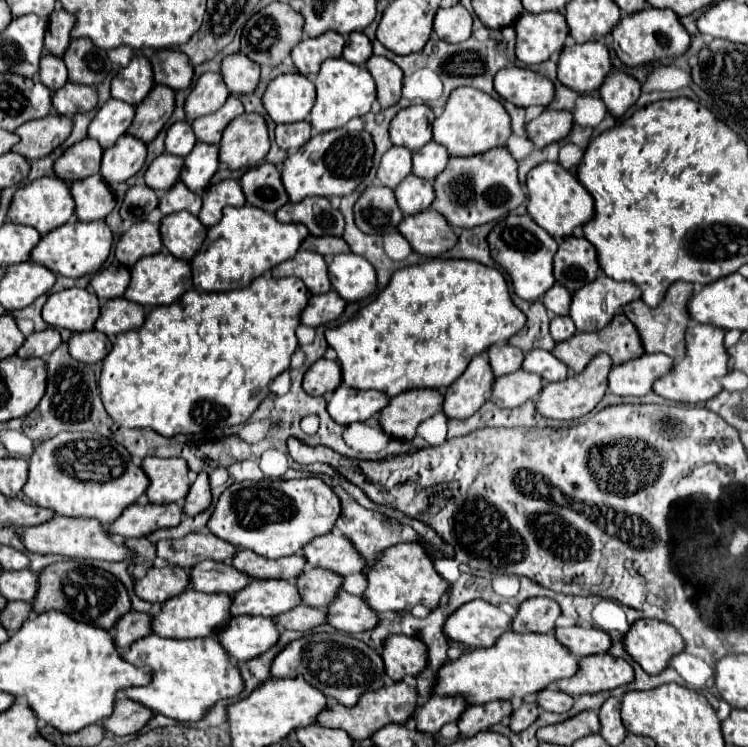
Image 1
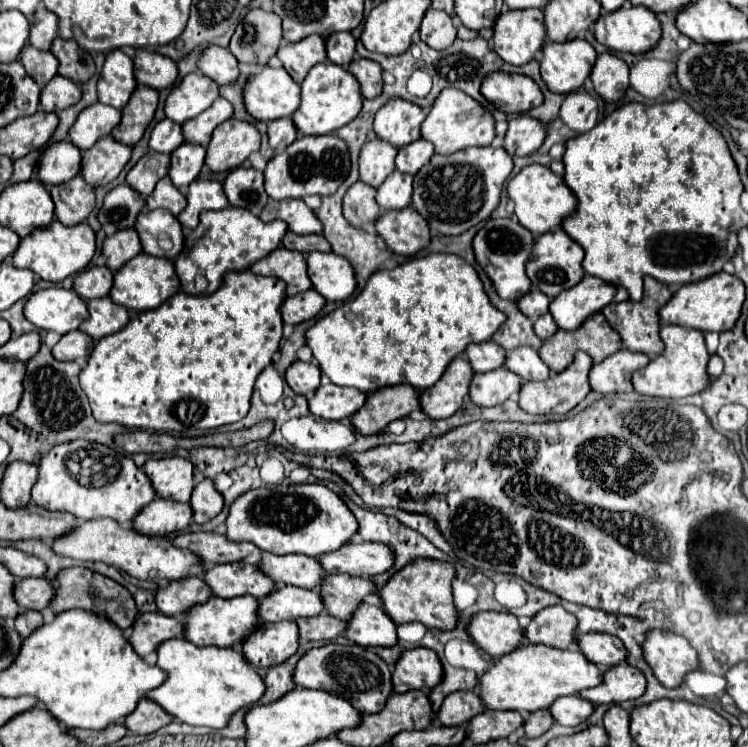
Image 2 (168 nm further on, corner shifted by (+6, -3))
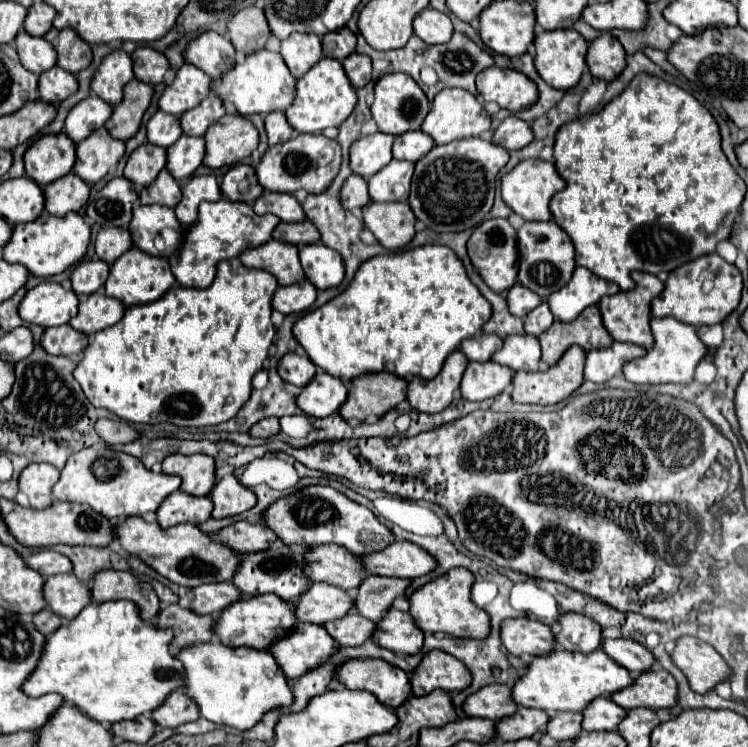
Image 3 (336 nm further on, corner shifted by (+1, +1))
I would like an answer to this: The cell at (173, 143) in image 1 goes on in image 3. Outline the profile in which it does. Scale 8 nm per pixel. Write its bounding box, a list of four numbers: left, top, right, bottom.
[147,112,183,148]

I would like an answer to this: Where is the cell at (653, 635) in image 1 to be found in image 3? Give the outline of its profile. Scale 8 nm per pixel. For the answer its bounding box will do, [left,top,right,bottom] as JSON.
[671,636,729,692]

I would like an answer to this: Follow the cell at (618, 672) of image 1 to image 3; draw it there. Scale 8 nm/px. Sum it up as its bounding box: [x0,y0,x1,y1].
[611,668,677,710]

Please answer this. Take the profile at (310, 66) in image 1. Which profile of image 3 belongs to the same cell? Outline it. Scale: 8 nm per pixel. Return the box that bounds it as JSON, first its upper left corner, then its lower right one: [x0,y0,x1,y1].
[281,34,321,78]

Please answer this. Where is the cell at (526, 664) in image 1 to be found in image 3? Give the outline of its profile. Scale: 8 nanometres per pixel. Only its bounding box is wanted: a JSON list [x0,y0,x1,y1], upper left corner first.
[511,648,633,714]

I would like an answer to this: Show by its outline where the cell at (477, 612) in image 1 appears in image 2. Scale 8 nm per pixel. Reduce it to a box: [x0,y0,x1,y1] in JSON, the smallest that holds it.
[468,612,526,658]

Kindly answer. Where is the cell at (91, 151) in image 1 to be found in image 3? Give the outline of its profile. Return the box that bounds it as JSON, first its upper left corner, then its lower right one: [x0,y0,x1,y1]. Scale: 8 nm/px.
[25,134,75,186]

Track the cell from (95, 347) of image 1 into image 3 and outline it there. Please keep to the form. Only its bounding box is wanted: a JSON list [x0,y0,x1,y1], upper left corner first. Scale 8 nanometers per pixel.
[41,324,89,356]

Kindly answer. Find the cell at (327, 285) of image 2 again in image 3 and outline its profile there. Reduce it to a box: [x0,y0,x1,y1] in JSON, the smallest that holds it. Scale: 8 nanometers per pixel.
[299,242,345,290]

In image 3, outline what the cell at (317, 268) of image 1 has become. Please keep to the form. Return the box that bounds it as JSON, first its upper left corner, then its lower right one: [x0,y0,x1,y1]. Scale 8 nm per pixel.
[241,240,305,286]

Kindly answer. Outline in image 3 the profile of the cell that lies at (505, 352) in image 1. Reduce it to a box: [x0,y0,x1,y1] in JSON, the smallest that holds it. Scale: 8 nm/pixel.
[461,334,503,362]

